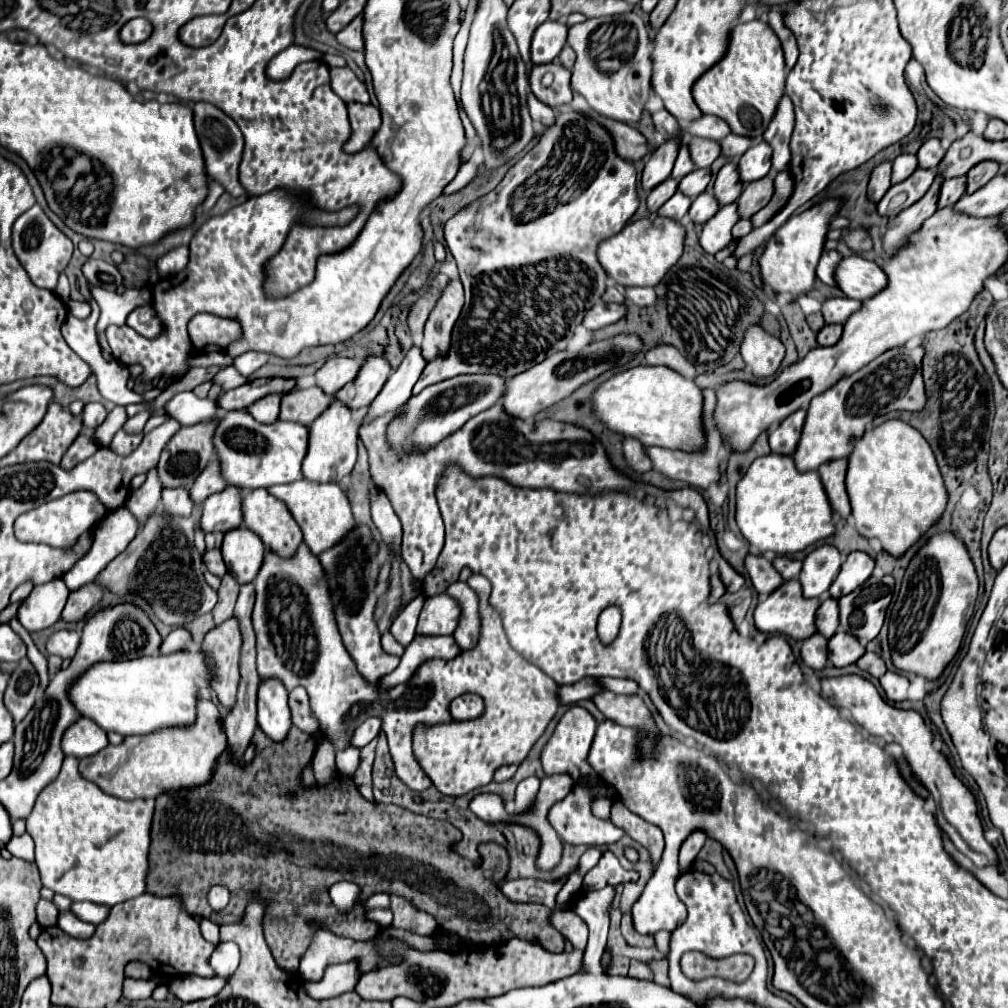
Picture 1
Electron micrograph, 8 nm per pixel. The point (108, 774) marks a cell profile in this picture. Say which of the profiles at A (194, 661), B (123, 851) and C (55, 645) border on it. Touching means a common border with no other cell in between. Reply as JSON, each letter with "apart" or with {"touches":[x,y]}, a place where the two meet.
{"A":{"touches":[172,727]},"B":{"touches":[105,792]},"C":"apart"}

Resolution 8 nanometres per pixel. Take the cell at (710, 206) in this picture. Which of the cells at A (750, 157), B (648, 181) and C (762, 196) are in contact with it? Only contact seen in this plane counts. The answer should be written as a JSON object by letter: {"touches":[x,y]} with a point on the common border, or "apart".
{"A":"apart","B":"apart","C":"apart"}

